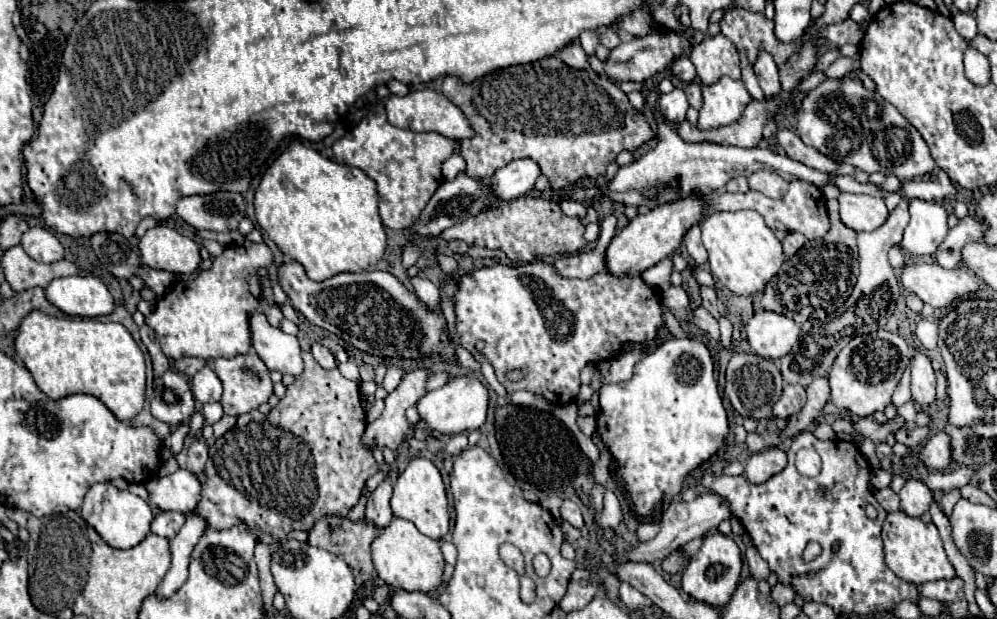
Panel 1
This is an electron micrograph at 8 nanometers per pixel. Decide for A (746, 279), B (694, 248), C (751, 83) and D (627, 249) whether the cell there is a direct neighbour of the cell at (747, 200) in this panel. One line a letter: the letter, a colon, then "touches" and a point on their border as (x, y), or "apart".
A: touches (746, 209)
B: apart
C: apart
D: touches (706, 203)

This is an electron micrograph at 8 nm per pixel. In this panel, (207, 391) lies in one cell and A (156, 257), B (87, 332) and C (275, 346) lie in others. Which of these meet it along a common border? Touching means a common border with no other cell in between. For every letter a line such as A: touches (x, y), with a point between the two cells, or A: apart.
A: apart
B: apart
C: apart

